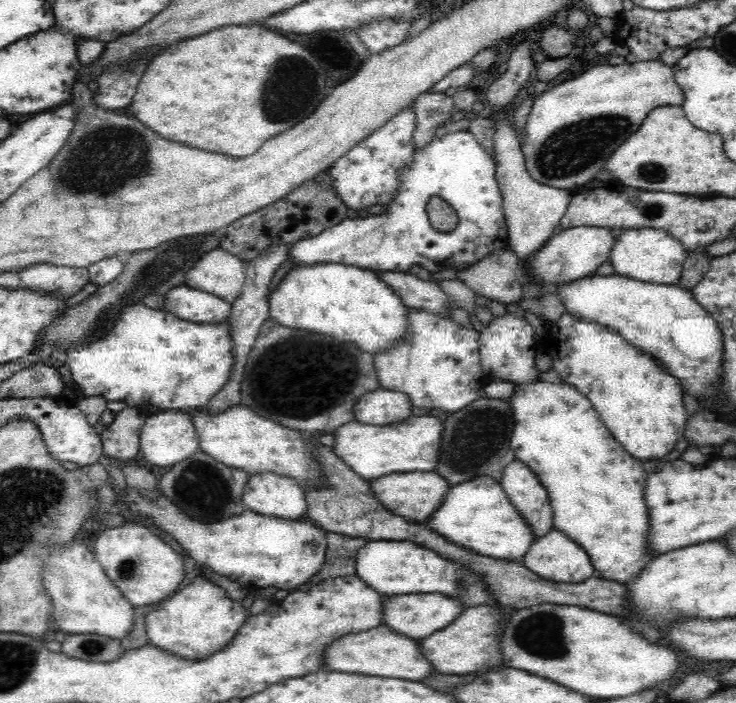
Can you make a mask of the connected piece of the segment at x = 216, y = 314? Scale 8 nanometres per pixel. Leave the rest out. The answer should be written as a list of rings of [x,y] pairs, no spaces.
[[[176,286],[164,296],[164,312],[194,324],[222,324],[232,314],[232,304],[188,286]]]

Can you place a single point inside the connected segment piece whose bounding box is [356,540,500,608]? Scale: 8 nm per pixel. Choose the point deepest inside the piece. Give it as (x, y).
(390, 567)

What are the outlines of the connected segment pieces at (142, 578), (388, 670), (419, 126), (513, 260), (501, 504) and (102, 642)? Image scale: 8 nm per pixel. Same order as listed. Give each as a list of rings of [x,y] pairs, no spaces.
[[[128,524],[120,530],[106,530],[96,540],[96,560],[102,564],[104,572],[112,584],[124,594],[124,598],[134,606],[146,606],[160,602],[178,592],[178,586],[184,580],[182,556],[176,554],[168,544],[156,538],[148,528]]]
[[[378,626],[368,632],[350,634],[340,640],[336,640],[326,650],[326,666],[330,670],[336,670],[338,674],[362,674],[362,676],[384,676],[384,678],[402,678],[402,680],[422,680],[428,674],[432,674],[432,668],[428,662],[424,662],[424,656],[420,654],[416,642],[412,638],[404,638],[402,634],[396,634],[394,630],[388,630],[388,626]]]
[[[424,92],[412,104],[416,116],[416,128],[412,134],[414,146],[424,150],[430,140],[436,138],[436,130],[444,126],[444,122],[454,120],[454,100],[442,92]]]
[[[506,248],[484,256],[466,272],[458,272],[456,280],[464,282],[476,296],[520,306],[526,278],[520,272],[518,256]]]
[[[486,476],[454,486],[440,510],[434,512],[434,516],[428,518],[424,526],[428,526],[428,530],[432,528],[432,534],[438,534],[460,548],[508,562],[522,562],[530,546],[536,542],[532,530],[524,518],[520,518],[518,510],[510,504],[500,482]]]
[[[76,634],[62,642],[62,652],[70,658],[80,658],[88,662],[108,662],[126,654],[120,646],[122,640],[104,638],[100,634]]]

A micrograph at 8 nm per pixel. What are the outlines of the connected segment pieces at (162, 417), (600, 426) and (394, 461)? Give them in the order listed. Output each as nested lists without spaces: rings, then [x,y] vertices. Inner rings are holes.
[[[164,410],[164,412],[156,412],[156,414],[146,416],[146,424],[140,434],[140,452],[150,464],[170,466],[170,464],[190,458],[198,450],[200,450],[200,438],[194,430],[192,420],[188,418],[188,412]]]
[[[520,382],[506,402],[512,404],[512,416],[516,418],[510,438],[510,452],[546,488],[554,512],[554,530],[564,532],[572,542],[580,544],[588,552],[600,580],[626,584],[636,578],[636,574],[640,574],[640,570],[654,560],[654,556],[644,550],[644,542],[648,542],[648,508],[644,502],[646,474],[642,462],[628,456],[628,452],[614,440],[594,404],[580,394],[576,386],[566,382]]]
[[[412,414],[404,422],[390,426],[370,426],[350,420],[334,430],[334,454],[338,454],[362,480],[376,480],[396,472],[432,472],[440,452],[442,422],[430,414]]]

